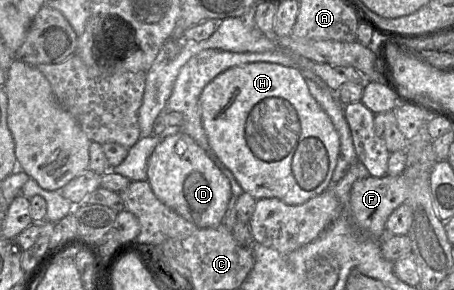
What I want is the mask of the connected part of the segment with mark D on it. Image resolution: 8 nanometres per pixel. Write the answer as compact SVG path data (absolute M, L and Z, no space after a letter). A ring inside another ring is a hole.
M182 131L165 136L155 147L147 162L147 181L163 204L200 228L221 225L232 197L228 178L207 153Z

